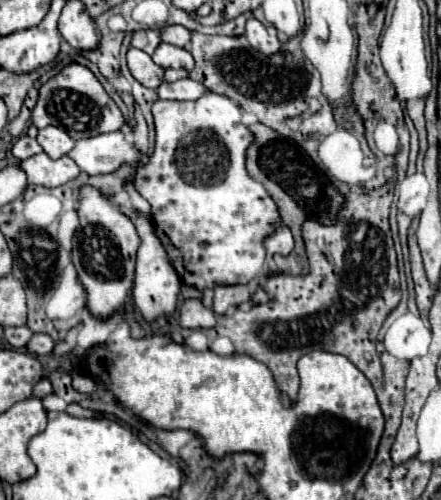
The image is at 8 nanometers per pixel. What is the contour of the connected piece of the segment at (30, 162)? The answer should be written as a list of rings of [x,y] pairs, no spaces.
[[[35,154],[27,160],[19,162],[19,168],[27,174],[27,182],[33,186],[45,186],[45,188],[55,188],[71,178],[75,178],[81,170],[79,166],[69,158],[63,156],[59,160],[51,160],[47,154]]]

